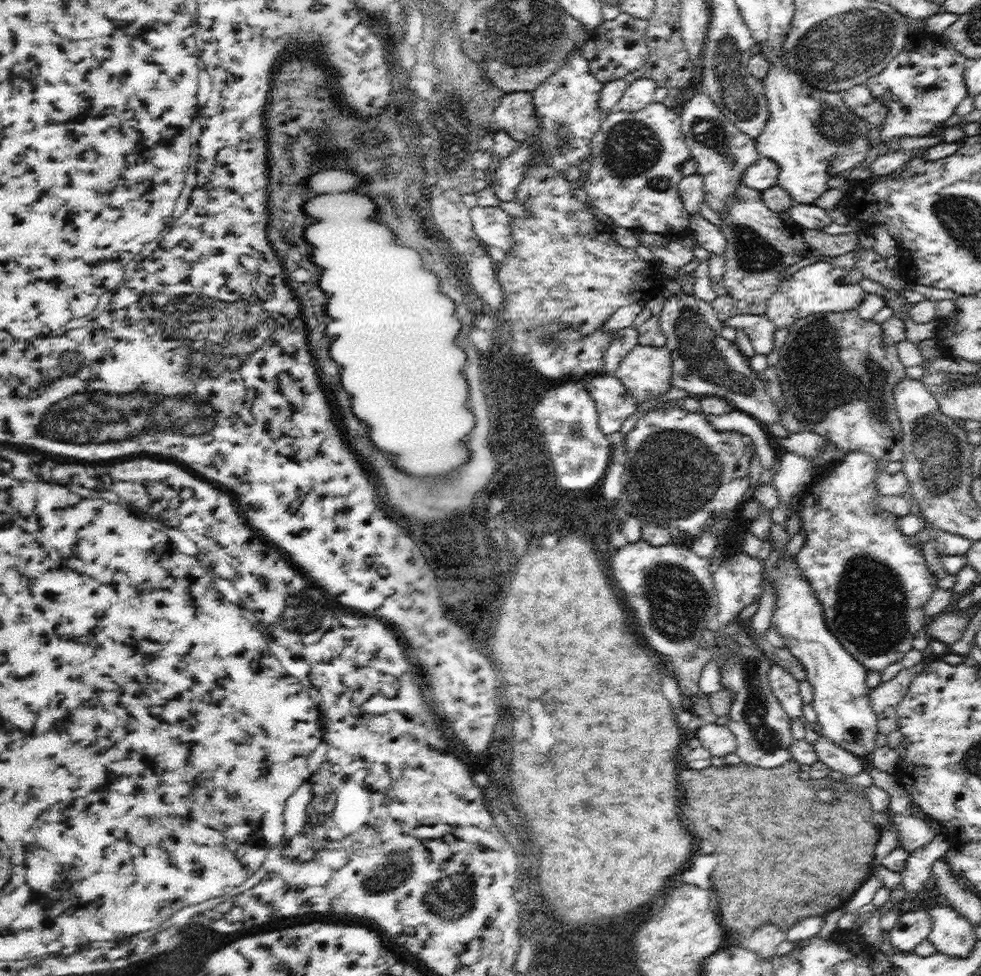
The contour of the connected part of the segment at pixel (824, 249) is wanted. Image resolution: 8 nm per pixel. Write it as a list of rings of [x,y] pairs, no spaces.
[[[801,230],[801,236],[805,240],[805,250],[819,250],[823,258],[831,258],[831,256],[841,256],[851,252],[857,242],[859,242],[859,234],[857,232],[849,232],[849,234],[823,234],[819,230]]]

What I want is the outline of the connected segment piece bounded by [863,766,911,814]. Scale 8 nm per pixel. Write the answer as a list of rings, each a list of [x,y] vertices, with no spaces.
[[[875,766],[863,768],[863,770],[865,770],[865,772],[869,774],[869,778],[873,780],[873,786],[881,788],[881,790],[889,796],[889,798],[887,798],[889,810],[893,810],[893,812],[897,812],[897,814],[911,814],[911,812],[909,812],[911,796],[909,796],[909,792],[905,790],[905,786],[895,780],[895,774],[887,774],[887,772],[883,772],[883,770],[875,768]]]

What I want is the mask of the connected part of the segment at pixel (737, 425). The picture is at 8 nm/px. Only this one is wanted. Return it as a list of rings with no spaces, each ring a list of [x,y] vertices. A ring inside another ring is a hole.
[[[687,394],[687,398],[683,398],[681,408],[689,410],[689,412],[695,412],[695,414],[703,414],[705,420],[719,432],[741,432],[741,434],[749,436],[753,440],[753,446],[759,450],[755,460],[759,460],[761,468],[765,470],[765,468],[777,466],[775,448],[769,448],[771,438],[767,436],[767,432],[763,432],[763,424],[759,424],[753,416],[749,416],[745,412],[739,412],[739,410],[733,410],[733,412],[721,414],[721,416],[713,416],[709,412],[701,410],[699,400],[701,398],[695,396],[695,394]]]

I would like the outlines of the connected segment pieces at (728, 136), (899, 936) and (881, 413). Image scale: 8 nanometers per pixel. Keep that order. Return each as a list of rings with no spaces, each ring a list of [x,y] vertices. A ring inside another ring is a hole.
[[[703,92],[689,98],[681,110],[681,132],[687,142],[687,150],[691,160],[697,164],[697,172],[703,176],[705,186],[705,202],[719,212],[723,208],[723,200],[727,200],[735,192],[735,182],[741,182],[743,170],[751,166],[759,154],[755,150],[755,140],[751,140],[745,132],[741,132],[735,124],[731,124],[719,106],[711,102]]]
[[[925,910],[907,912],[907,914],[899,916],[899,920],[895,922],[895,926],[889,930],[889,944],[891,944],[897,952],[911,954],[911,950],[913,950],[923,938],[927,938],[929,932],[931,932],[929,912],[925,912]]]
[[[845,310],[835,314],[813,314],[797,320],[779,350],[777,362],[777,382],[781,386],[781,396],[789,406],[789,412],[799,420],[803,432],[813,432],[833,444],[841,452],[863,452],[871,454],[879,462],[903,460],[901,446],[901,422],[897,416],[897,406],[893,398],[893,388],[905,378],[905,360],[899,358],[895,344],[883,342],[881,326],[861,318],[857,310]]]

